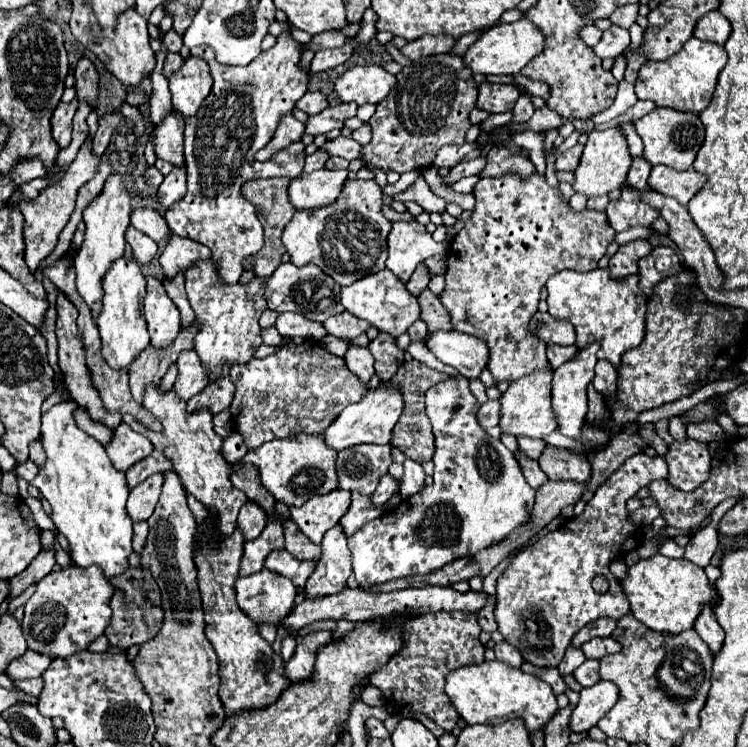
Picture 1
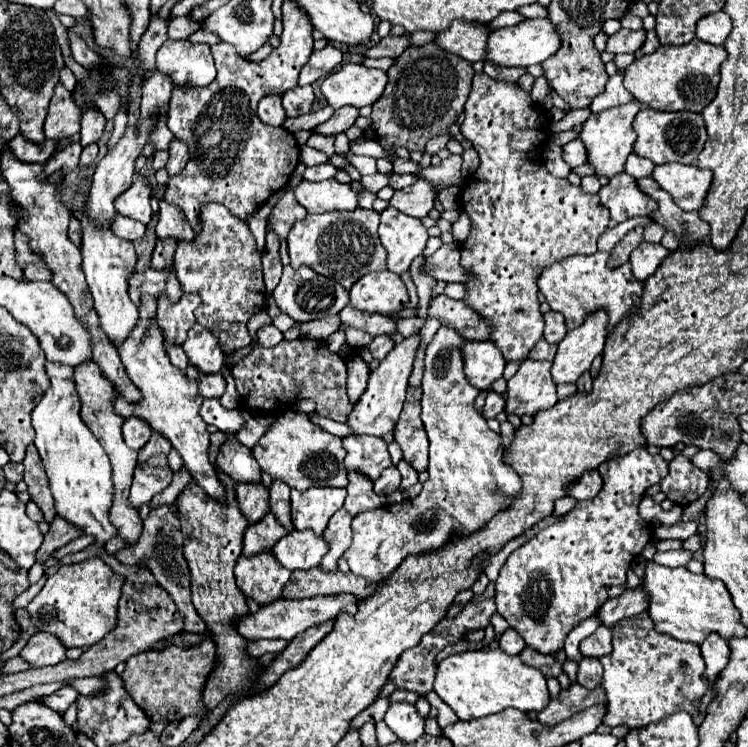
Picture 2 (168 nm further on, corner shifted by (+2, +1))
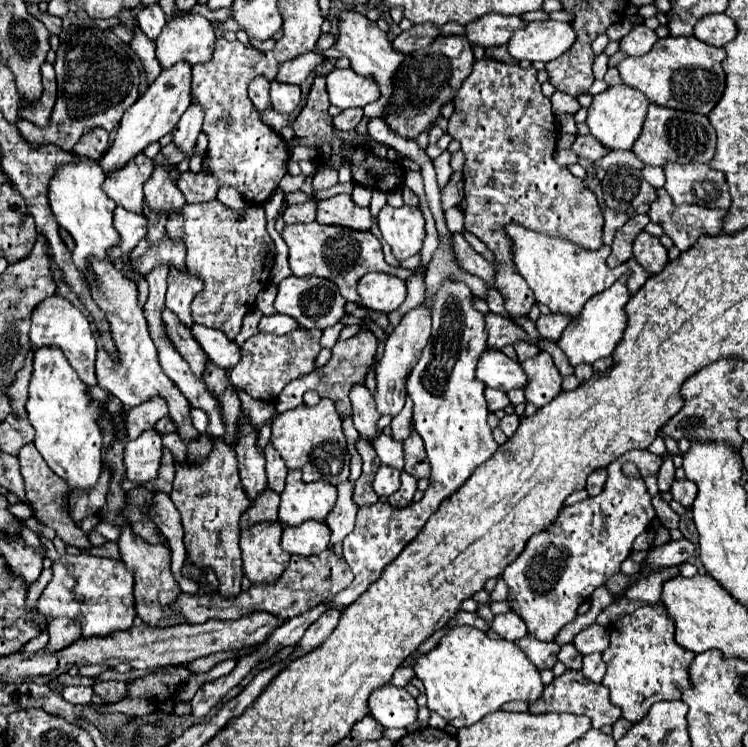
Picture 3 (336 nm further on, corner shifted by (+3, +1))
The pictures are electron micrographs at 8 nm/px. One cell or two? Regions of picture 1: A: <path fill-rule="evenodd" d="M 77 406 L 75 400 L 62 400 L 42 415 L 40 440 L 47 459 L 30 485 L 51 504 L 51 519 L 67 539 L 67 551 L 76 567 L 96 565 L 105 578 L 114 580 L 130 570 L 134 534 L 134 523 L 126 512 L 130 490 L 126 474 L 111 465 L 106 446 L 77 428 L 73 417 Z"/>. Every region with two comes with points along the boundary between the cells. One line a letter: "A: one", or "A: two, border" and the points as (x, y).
A: one

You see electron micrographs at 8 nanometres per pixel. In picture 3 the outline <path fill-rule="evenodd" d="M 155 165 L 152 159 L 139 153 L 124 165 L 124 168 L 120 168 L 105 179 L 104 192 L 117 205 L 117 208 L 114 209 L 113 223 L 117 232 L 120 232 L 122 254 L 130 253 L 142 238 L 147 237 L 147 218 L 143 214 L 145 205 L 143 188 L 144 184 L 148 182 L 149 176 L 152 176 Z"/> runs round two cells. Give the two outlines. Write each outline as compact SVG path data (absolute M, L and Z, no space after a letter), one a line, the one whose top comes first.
M143 153L133 157L124 168L120 168L105 179L103 189L117 206L135 214L144 212L144 184L152 176L156 164Z
M117 206L113 214L114 228L120 232L122 254L130 253L138 242L147 237L147 218L144 214L135 214Z

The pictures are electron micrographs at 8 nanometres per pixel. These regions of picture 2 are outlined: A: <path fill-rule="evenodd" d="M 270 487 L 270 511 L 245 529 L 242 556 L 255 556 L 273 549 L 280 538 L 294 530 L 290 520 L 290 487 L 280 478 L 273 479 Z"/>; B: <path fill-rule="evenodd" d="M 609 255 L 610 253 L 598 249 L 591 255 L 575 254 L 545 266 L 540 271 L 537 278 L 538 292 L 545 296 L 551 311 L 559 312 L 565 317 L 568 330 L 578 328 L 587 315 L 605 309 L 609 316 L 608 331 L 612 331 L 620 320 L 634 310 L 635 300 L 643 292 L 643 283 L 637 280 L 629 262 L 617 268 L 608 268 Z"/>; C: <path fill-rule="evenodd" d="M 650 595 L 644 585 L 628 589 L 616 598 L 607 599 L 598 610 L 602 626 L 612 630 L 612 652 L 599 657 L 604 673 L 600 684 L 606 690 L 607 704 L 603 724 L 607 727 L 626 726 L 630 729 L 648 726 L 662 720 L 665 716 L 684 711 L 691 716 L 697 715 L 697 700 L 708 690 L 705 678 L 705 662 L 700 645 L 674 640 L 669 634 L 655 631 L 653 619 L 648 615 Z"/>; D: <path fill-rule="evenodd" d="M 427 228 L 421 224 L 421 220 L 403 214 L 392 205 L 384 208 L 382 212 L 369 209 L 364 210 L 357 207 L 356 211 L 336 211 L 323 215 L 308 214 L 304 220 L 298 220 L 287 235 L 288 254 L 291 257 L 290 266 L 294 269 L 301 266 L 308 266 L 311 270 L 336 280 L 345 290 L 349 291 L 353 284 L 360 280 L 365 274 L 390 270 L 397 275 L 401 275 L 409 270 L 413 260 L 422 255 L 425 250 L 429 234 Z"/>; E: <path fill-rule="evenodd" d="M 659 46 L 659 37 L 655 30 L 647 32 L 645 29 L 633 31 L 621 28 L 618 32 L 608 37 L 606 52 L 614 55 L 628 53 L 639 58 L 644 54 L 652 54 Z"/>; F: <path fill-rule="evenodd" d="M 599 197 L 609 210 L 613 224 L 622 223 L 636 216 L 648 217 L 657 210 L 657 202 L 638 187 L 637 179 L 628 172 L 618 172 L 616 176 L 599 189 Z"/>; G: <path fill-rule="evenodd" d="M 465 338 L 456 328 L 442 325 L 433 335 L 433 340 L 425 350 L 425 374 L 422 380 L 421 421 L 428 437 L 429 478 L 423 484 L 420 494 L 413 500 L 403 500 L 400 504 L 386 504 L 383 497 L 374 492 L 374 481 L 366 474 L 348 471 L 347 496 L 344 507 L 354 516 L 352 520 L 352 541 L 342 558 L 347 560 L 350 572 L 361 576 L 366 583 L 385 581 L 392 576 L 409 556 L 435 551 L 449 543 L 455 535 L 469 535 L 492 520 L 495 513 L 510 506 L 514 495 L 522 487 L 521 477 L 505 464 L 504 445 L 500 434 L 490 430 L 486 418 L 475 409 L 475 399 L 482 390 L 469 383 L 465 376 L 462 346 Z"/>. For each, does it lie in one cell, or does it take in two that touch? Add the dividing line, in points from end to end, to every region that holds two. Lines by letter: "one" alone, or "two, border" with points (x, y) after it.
A: two, border (271, 511), (279, 522), (286, 532)
B: one
C: two, border (647, 611), (643, 610), (639, 614), (620, 619), (611, 628)
D: two, border (380, 213), (377, 235), (380, 244), (386, 251), (386, 269)
E: two, border (647, 32), (643, 45), (634, 55)
F: one
G: two, border (382, 506), (361, 511), (354, 517)

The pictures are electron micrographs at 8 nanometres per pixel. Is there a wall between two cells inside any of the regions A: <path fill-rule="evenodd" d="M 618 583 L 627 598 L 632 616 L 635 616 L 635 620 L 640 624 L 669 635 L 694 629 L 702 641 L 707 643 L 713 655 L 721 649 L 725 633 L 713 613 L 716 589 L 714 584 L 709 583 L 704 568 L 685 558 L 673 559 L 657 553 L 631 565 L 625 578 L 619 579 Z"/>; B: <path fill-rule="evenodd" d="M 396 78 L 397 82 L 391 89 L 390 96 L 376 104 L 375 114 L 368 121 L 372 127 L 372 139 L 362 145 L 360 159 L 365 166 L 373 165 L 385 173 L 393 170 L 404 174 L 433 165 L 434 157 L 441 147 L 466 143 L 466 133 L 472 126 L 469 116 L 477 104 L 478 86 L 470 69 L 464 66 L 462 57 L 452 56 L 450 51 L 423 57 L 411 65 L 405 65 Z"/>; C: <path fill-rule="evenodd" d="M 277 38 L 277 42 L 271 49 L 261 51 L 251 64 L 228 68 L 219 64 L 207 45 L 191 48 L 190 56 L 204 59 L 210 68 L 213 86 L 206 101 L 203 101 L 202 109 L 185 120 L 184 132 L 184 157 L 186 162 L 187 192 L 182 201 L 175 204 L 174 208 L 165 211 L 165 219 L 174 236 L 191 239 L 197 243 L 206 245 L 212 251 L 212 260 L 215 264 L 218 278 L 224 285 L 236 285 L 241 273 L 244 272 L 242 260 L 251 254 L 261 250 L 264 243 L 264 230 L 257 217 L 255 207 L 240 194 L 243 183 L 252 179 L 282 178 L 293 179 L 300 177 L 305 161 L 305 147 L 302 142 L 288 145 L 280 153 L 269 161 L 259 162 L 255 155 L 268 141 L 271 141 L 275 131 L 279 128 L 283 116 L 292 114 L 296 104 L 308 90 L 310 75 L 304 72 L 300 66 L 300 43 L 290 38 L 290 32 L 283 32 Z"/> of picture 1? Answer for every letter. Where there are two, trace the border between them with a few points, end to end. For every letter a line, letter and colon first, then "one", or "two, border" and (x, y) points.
A: two, border (712, 605), (707, 602), (699, 608), (699, 613), (694, 620), (692, 628)
B: one
C: one

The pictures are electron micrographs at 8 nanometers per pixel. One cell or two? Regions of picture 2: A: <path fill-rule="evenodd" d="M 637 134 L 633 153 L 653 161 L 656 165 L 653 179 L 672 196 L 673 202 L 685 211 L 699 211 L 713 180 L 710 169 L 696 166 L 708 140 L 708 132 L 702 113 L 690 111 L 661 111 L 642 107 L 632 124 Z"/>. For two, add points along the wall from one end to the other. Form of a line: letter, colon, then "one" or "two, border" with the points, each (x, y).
A: two, border (656, 165), (669, 161), (679, 161), (695, 165)

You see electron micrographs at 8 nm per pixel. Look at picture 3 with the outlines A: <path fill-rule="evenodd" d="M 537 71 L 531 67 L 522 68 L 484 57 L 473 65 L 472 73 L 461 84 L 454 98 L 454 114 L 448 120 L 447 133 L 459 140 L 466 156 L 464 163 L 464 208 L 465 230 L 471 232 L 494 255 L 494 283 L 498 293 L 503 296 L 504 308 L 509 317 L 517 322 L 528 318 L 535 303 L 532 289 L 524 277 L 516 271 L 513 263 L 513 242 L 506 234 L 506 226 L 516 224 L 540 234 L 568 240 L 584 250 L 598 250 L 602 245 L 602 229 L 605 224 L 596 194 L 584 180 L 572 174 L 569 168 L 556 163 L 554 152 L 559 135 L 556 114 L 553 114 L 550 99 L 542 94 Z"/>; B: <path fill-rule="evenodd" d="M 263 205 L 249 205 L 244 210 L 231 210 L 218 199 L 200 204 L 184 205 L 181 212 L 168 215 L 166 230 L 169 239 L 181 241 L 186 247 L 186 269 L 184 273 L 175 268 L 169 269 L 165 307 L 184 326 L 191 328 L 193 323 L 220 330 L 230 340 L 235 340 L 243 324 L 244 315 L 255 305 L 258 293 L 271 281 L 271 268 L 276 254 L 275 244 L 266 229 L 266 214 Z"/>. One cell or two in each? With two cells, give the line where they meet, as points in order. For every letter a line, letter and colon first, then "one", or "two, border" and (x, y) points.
A: one
B: two, border (186, 272), (195, 275), (203, 284), (203, 288), (191, 300), (190, 314), (193, 322)

